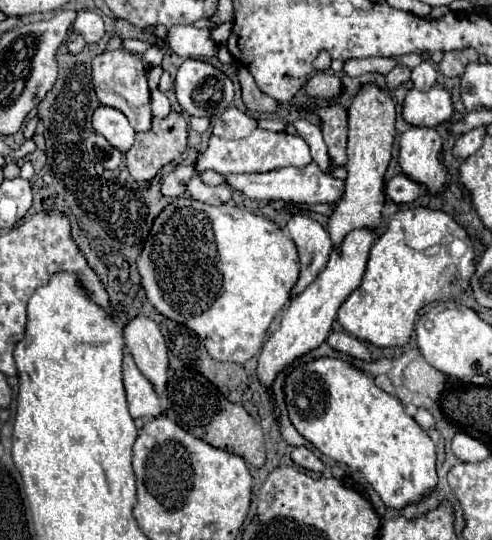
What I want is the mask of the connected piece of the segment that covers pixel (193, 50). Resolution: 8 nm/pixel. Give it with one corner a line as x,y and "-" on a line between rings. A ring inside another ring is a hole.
172,26
168,44
182,58
212,58
218,54
218,44
212,40
212,28
198,30
194,26

